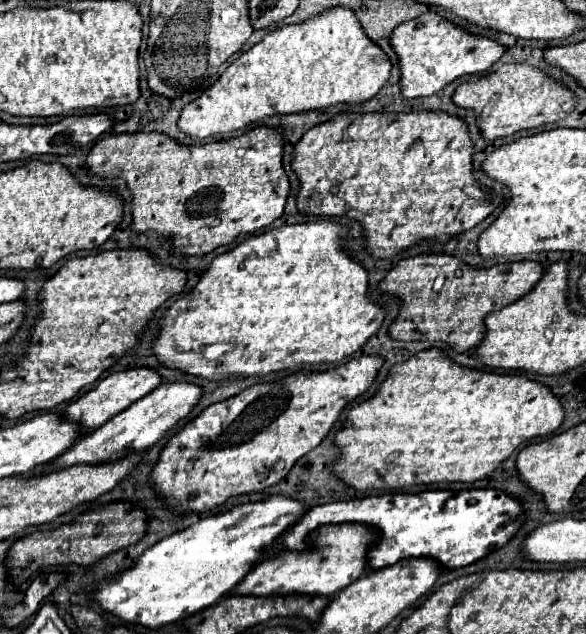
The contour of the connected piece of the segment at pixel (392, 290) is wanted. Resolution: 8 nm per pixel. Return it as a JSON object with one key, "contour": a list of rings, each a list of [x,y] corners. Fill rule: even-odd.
{"contour":[[[423,254],[423,256],[415,256],[415,258],[403,258],[397,262],[395,268],[389,270],[389,274],[379,282],[379,290],[383,294],[391,294],[395,298],[399,298],[403,304],[399,308],[397,318],[393,320],[393,324],[389,326],[389,336],[393,340],[429,340],[429,342],[447,342],[449,348],[453,348],[455,352],[467,352],[473,350],[481,338],[485,336],[485,324],[483,318],[493,312],[493,310],[501,310],[509,304],[513,304],[515,300],[519,300],[521,296],[525,296],[543,276],[545,268],[537,262],[513,262],[513,264],[497,264],[485,270],[475,270],[467,264],[463,264],[461,260],[447,256],[447,254]],[[443,276],[443,286],[439,290],[435,290],[435,280]]]}

